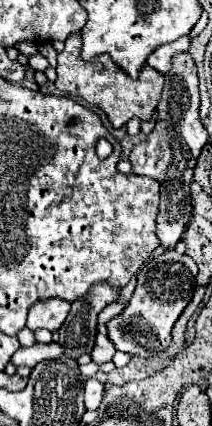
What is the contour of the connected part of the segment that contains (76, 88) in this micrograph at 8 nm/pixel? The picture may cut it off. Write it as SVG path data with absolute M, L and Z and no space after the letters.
M71 35L65 41L65 51L57 55L57 79L55 79L55 87L63 93L71 93L81 97L83 101L97 105L99 109L103 109L111 121L113 127L125 127L129 119L137 117L141 121L149 121L155 113L155 107L161 99L161 91L163 91L163 75L155 69L151 69L149 65L143 67L143 73L139 79L131 79L123 69L119 69L109 55L101 54L91 59L91 61L83 61L79 55L79 35Z

